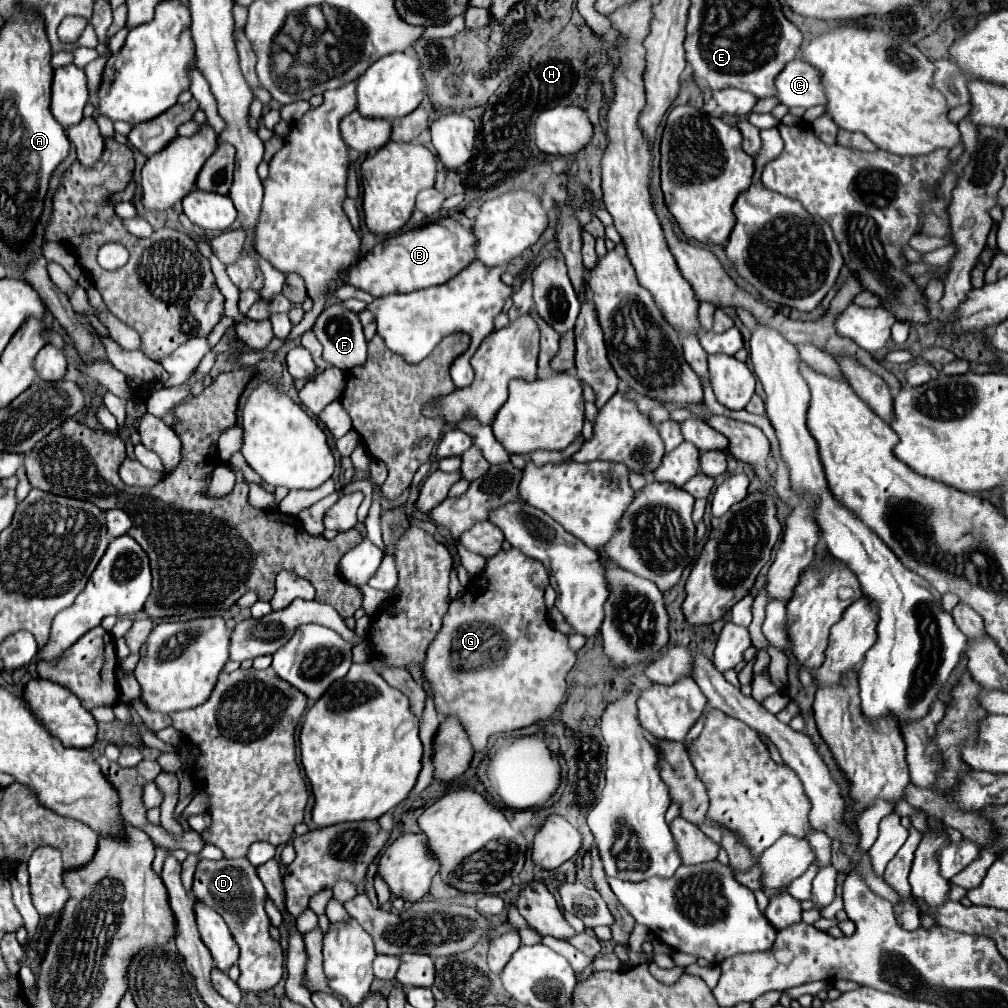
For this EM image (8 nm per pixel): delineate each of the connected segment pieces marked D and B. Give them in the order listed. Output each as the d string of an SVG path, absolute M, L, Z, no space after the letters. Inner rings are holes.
M201 858L195 868L193 894L197 900L205 902L207 906L211 906L215 912L223 916L239 946L239 968L241 968L241 976L237 980L239 988L255 990L255 992L273 988L283 976L285 958L283 958L281 944L275 942L269 934L271 922L263 908L267 892L255 872L255 866L247 858L237 858L237 860L223 858L219 862Z
M441 218L377 244L357 264L345 268L341 272L341 280L363 292L369 292L373 298L439 286L457 276L473 260L473 246L475 236L471 228L463 228L451 218Z

